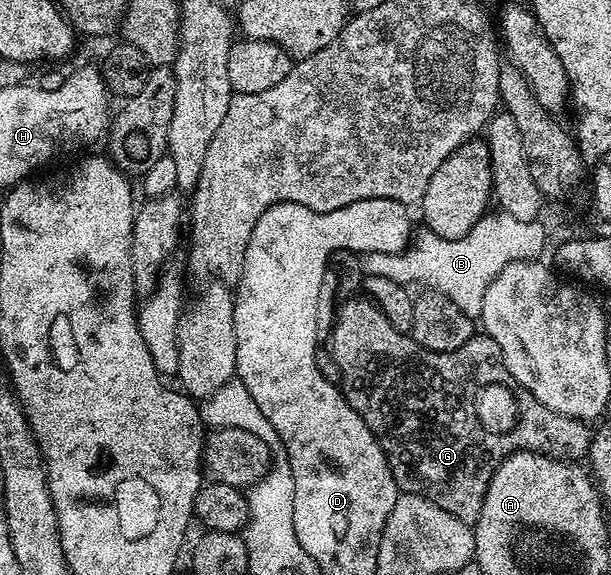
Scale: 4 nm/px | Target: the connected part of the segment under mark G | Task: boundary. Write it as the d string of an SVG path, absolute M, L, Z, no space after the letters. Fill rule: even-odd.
M367 298L358 299L345 299L345 304L337 310L336 321L332 324L330 351L341 371L339 387L346 402L380 441L386 454L386 462L401 493L418 494L434 502L434 506L446 510L446 514L454 514L454 518L458 518L464 524L475 526L480 517L488 483L498 463L496 460L484 460L484 436L488 436L490 432L496 434L508 428L512 430L510 438L514 442L526 442L536 446L546 444L546 448L564 448L568 450L568 454L587 457L588 448L592 444L593 429L585 421L563 416L549 408L542 410L540 420L540 414L534 414L534 406L528 408L532 395L511 374L506 374L505 371L500 376L494 376L492 370L492 374L486 376L484 358L498 351L498 342L494 342L494 338L486 334L474 334L458 350L431 352L418 346L418 342L413 340L409 333L394 330L394 326L390 326L386 314L382 314L377 304L373 304ZM524 418L530 418L530 422L526 424ZM496 422L500 422L502 426L492 426ZM536 422L542 422L542 432L528 432L534 430L534 426L540 430L540 424Z

